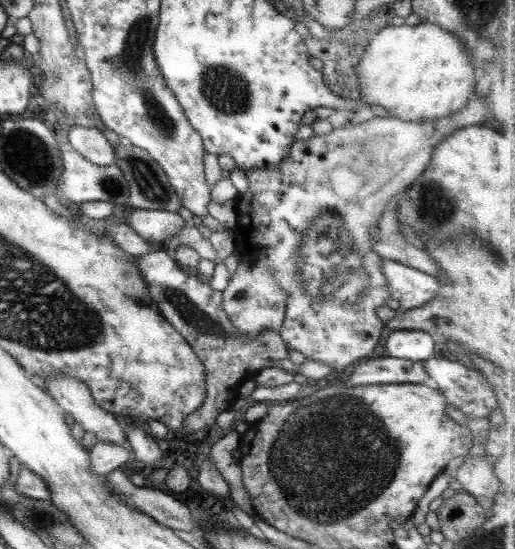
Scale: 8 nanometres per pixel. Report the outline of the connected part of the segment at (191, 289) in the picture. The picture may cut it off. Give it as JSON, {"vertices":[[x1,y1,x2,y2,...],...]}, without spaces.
{"vertices":[[164,249,142,253,142,255,136,255,135,258,136,268,138,268,142,280,148,286,148,297,156,304,158,311,164,316,164,320,184,338,202,363,205,374,204,400,200,402,200,408,192,410,192,414,188,414,184,418,184,424,182,425,184,425,185,432,206,430,212,424,215,424,216,416,220,412,230,410,232,406,236,406,239,403,239,400,235,397,236,387,254,376,259,370,272,366,274,360,288,358,290,350,282,342,278,332,274,330,260,330,260,334,252,334,250,338,242,336,234,328,234,324,228,320,225,312,222,311,221,292,216,292,208,284,200,282,198,274,194,272,184,273,184,270,179,268,175,260,168,257]]}

